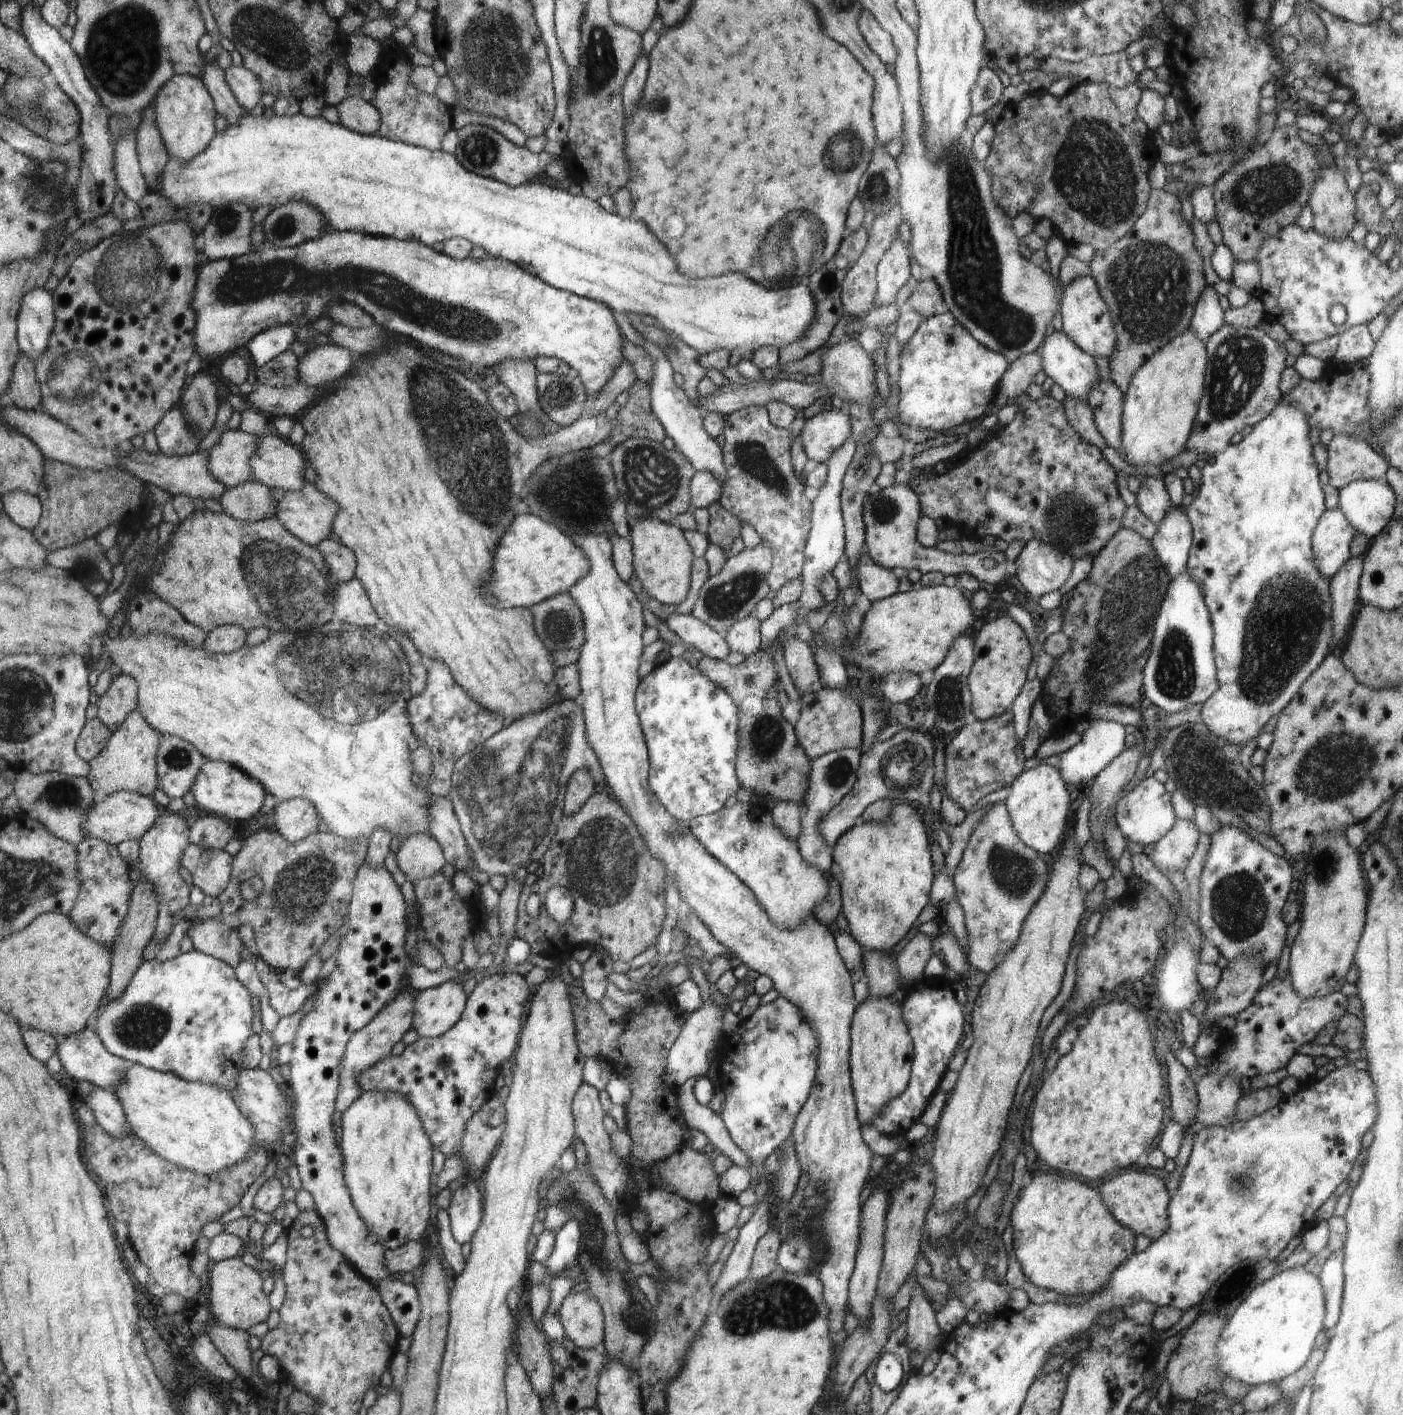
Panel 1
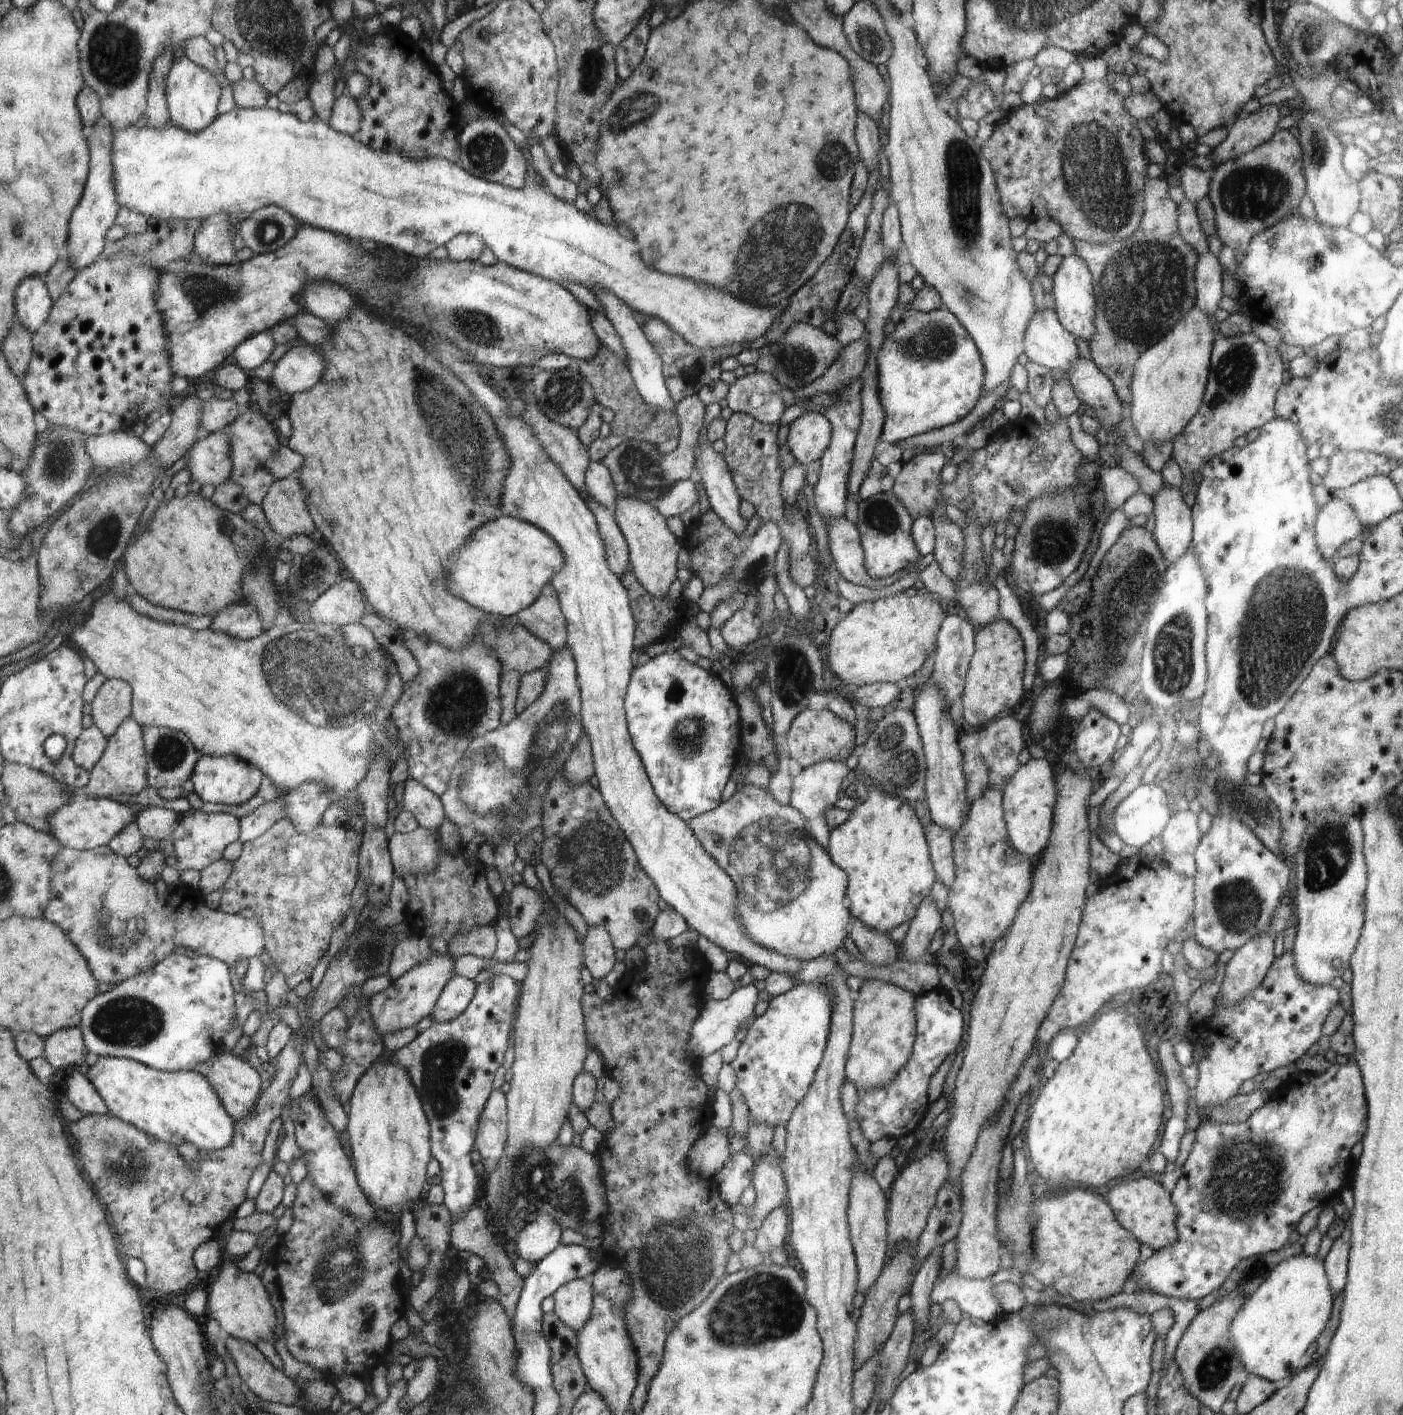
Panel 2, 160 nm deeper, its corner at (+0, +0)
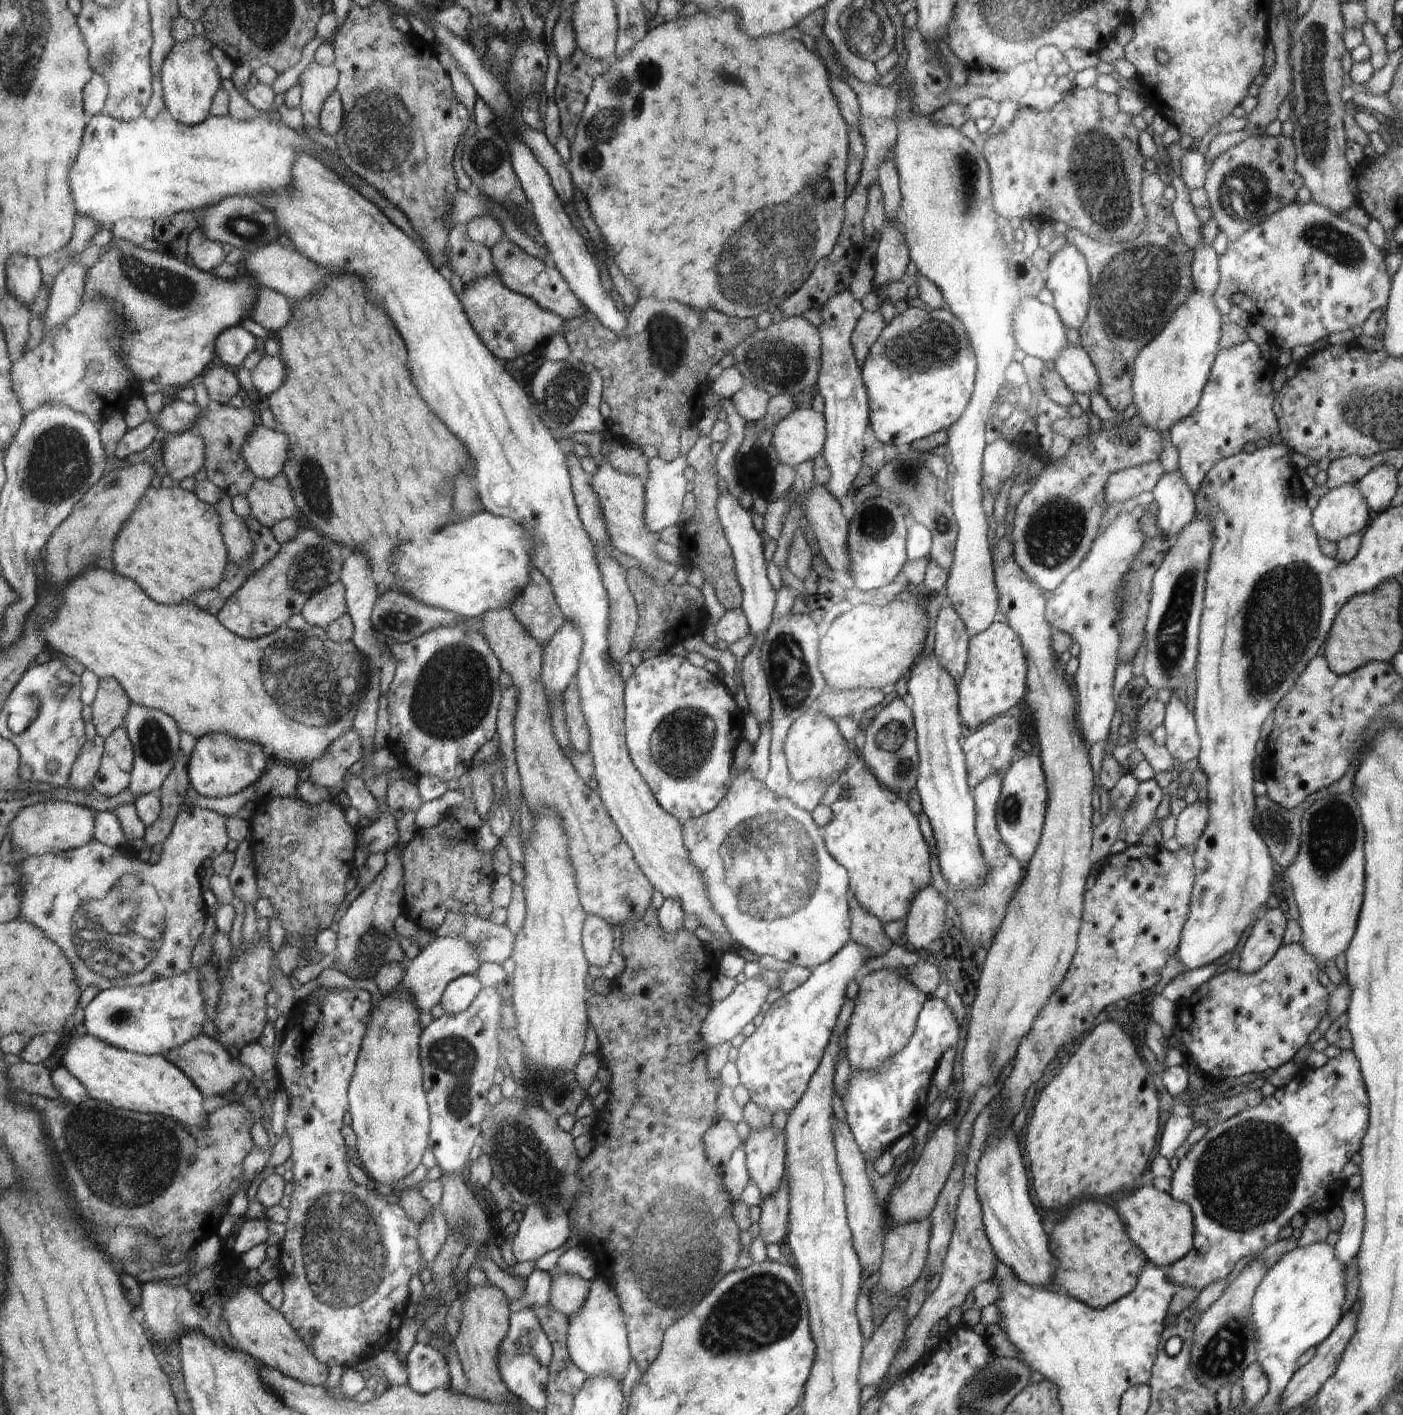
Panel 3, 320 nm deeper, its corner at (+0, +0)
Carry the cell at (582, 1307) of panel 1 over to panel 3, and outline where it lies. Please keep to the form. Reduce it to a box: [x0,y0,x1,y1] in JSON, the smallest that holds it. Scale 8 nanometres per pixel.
[550,1271,589,1317]

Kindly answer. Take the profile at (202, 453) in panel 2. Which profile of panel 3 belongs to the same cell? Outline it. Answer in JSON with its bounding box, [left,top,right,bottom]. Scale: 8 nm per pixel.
[163,429,206,484]

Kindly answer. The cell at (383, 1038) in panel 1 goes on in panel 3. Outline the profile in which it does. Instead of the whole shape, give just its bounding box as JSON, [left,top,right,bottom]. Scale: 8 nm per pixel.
[398,935,483,1012]

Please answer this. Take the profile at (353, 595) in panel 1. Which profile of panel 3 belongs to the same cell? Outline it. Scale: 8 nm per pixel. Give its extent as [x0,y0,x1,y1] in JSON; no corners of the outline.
[301,580,346,627]

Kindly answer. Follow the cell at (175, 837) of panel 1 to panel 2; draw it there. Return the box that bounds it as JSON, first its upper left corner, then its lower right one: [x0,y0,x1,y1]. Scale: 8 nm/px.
[137,806,180,840]

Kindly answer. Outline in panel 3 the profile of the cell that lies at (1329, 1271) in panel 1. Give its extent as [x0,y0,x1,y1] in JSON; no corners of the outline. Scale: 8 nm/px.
[1333,1188,1365,1266]

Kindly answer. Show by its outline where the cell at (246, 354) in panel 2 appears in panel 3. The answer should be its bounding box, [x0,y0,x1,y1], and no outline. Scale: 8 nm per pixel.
[216,326,256,370]

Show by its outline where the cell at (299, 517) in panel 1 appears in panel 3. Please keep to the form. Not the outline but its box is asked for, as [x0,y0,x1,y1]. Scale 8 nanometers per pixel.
[245,473,300,529]

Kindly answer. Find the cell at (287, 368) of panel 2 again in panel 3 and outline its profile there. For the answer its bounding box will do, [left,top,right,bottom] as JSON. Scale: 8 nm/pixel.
[250,355,282,399]

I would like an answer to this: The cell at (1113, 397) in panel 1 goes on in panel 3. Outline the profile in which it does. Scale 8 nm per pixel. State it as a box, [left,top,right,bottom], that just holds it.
[1054,342,1098,397]

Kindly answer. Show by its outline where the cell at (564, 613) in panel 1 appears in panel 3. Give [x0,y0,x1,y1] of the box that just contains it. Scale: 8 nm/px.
[509,568,566,642]

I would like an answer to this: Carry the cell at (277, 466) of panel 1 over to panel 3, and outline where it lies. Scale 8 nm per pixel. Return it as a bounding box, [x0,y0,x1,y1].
[192,402,256,498]

